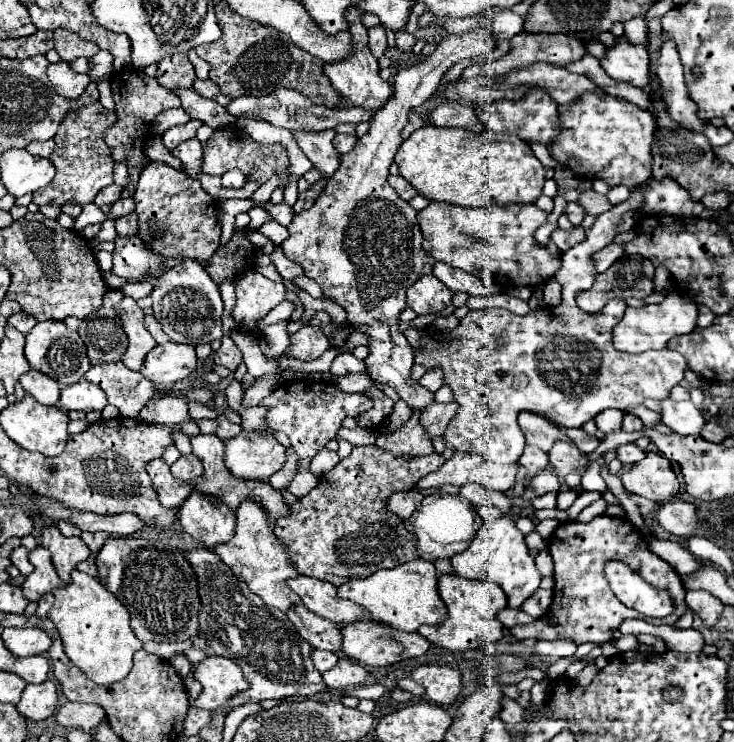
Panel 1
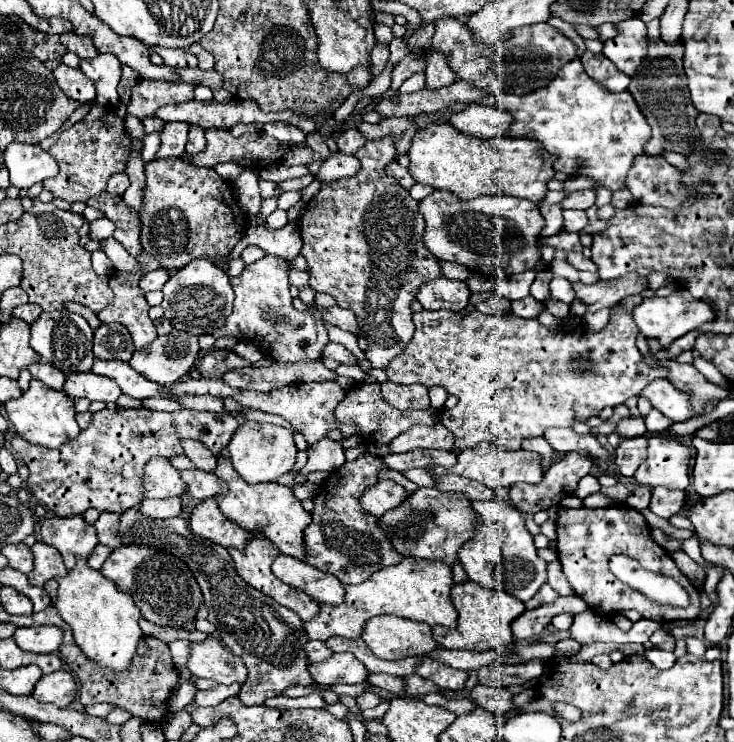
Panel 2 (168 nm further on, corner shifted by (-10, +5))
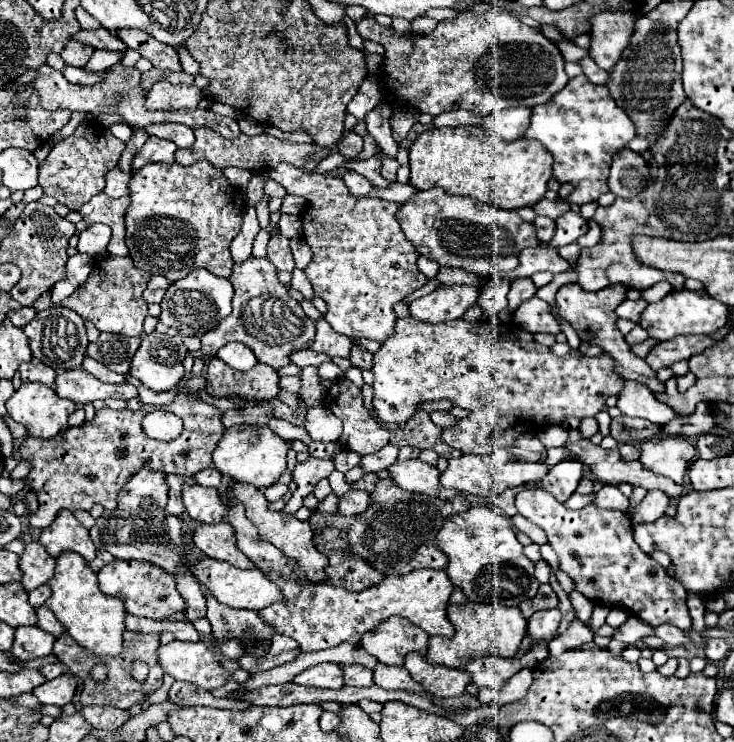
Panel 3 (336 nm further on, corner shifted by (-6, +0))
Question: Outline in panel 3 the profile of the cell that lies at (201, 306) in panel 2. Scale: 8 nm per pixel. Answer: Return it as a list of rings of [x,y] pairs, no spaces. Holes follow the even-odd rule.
[[[197,269],[191,275],[187,275],[181,281],[175,281],[169,289],[167,295],[161,301],[161,323],[167,327],[179,329],[181,335],[195,335],[201,337],[207,331],[215,329],[219,321],[231,311],[231,299],[233,299],[233,285],[229,279],[211,275],[207,269]]]

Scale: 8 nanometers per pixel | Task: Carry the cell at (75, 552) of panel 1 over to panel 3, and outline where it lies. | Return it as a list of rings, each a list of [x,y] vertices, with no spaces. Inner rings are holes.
[[[63,509],[55,521],[41,531],[39,543],[45,545],[45,549],[57,559],[63,551],[75,551],[79,553],[85,561],[95,559],[95,545],[89,537],[89,531],[73,517],[71,511]]]

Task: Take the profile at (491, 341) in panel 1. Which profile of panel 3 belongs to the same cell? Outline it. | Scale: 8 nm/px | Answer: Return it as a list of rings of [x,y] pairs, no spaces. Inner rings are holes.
[[[413,317],[397,319],[395,331],[389,335],[387,343],[375,353],[373,361],[373,407],[381,421],[405,423],[425,401],[451,399],[455,405],[471,411],[467,419],[459,419],[455,427],[443,429],[443,441],[463,453],[491,453],[497,445],[509,445],[515,435],[523,429],[537,429],[547,423],[561,423],[565,415],[573,417],[595,417],[605,409],[609,395],[617,395],[623,389],[623,379],[613,369],[613,359],[609,355],[587,357],[587,355],[563,355],[555,357],[549,347],[535,343],[529,331],[517,325],[497,325],[485,327],[481,321],[469,323],[455,319],[451,323],[423,323]],[[533,405],[541,405],[545,411],[529,411]]]

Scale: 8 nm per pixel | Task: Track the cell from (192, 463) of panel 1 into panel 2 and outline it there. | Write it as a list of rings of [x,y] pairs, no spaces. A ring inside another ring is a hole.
[[[197,468],[181,470],[181,478],[189,486],[187,494],[195,500],[207,500],[207,498],[227,492],[227,484],[221,478],[217,478],[213,472],[205,472]]]

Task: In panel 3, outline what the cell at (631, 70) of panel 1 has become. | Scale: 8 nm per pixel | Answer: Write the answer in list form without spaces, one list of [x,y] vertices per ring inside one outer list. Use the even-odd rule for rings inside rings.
[[[601,11],[591,17],[589,57],[605,71],[619,61],[621,51],[633,35],[635,15],[627,11]]]

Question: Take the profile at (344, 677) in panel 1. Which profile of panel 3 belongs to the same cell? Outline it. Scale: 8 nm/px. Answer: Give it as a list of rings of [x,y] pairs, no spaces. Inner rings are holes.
[[[319,663],[313,665],[299,675],[293,677],[293,683],[303,687],[319,687],[319,689],[339,689],[343,687],[343,671],[337,663]]]

